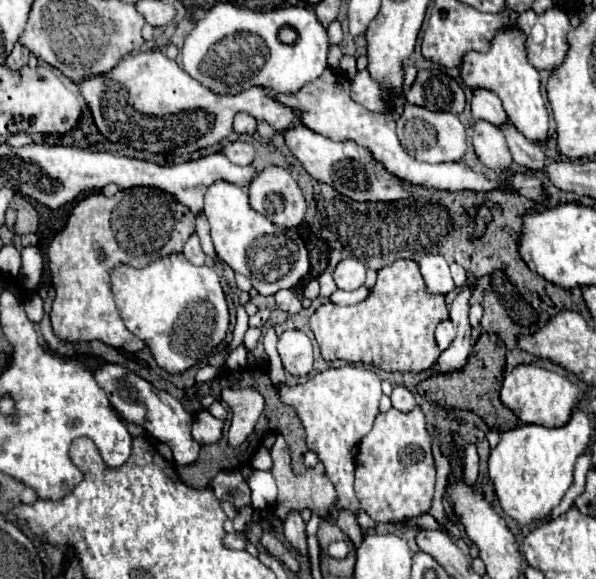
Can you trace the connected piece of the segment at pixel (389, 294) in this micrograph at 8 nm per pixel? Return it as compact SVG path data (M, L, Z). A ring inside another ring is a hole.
M396 260L378 270L376 286L366 300L354 306L336 306L332 302L318 306L310 316L310 330L326 360L374 364L382 370L420 372L428 370L440 354L434 340L434 328L442 320L448 320L446 296L430 296L426 292L418 262Z

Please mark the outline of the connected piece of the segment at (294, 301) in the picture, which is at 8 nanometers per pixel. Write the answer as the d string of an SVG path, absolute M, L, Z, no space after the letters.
M282 290L282 292L276 292L274 296L276 296L278 308L282 308L284 312L296 314L296 312L302 310L302 302L300 302L300 298L292 290Z

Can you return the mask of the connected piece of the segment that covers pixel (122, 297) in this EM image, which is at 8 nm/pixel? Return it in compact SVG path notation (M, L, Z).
M180 252L162 256L162 260L154 260L144 268L124 264L112 268L110 288L126 328L150 348L156 364L170 374L194 366L228 332L228 304L216 270L190 264Z

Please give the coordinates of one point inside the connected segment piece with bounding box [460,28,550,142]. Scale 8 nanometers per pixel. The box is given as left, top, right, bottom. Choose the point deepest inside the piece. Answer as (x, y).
(504, 69)

